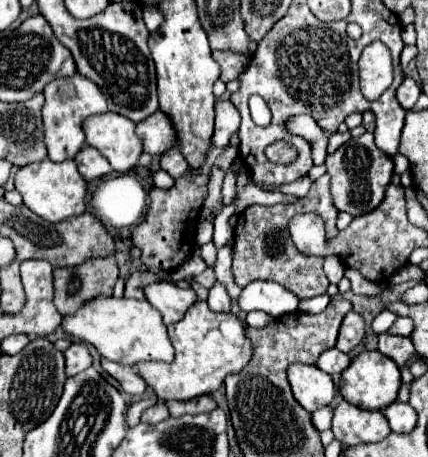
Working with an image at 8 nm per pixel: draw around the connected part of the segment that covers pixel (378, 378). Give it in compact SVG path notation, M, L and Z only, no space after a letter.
M362 351L352 359L348 369L342 371L338 387L342 397L360 409L384 409L396 401L400 385L400 369L396 367L396 363L392 363L392 359L380 355L380 351Z

